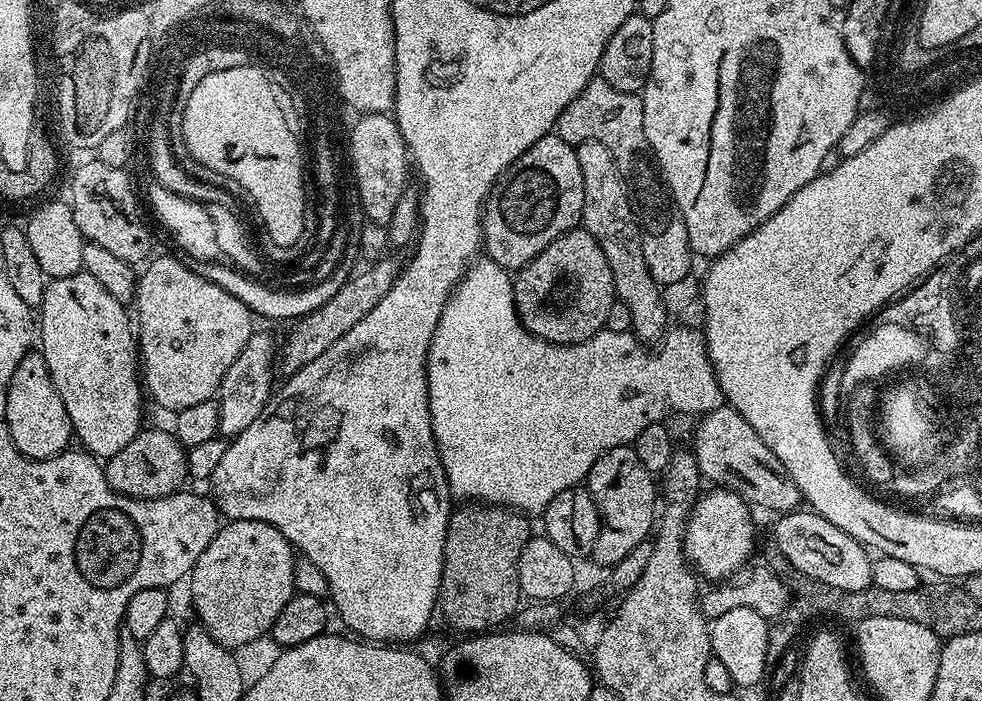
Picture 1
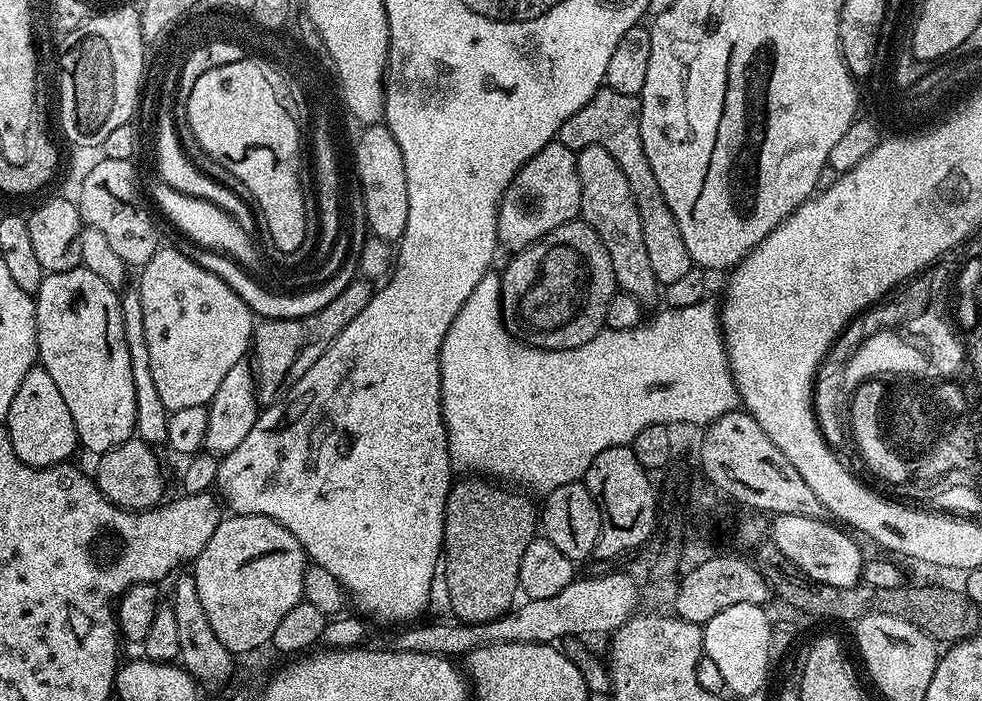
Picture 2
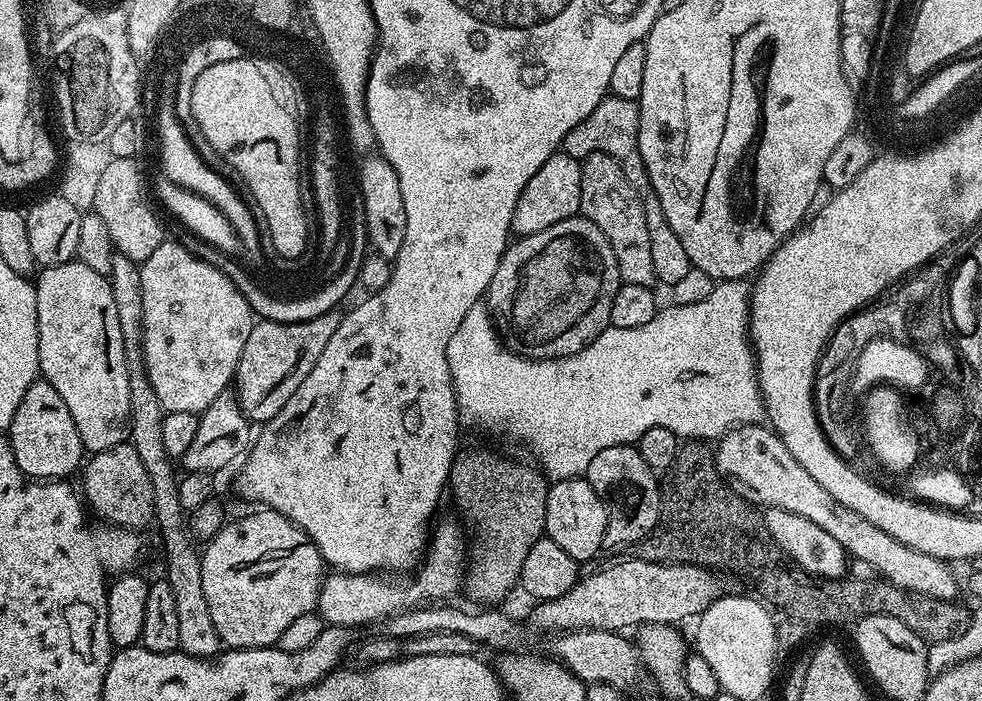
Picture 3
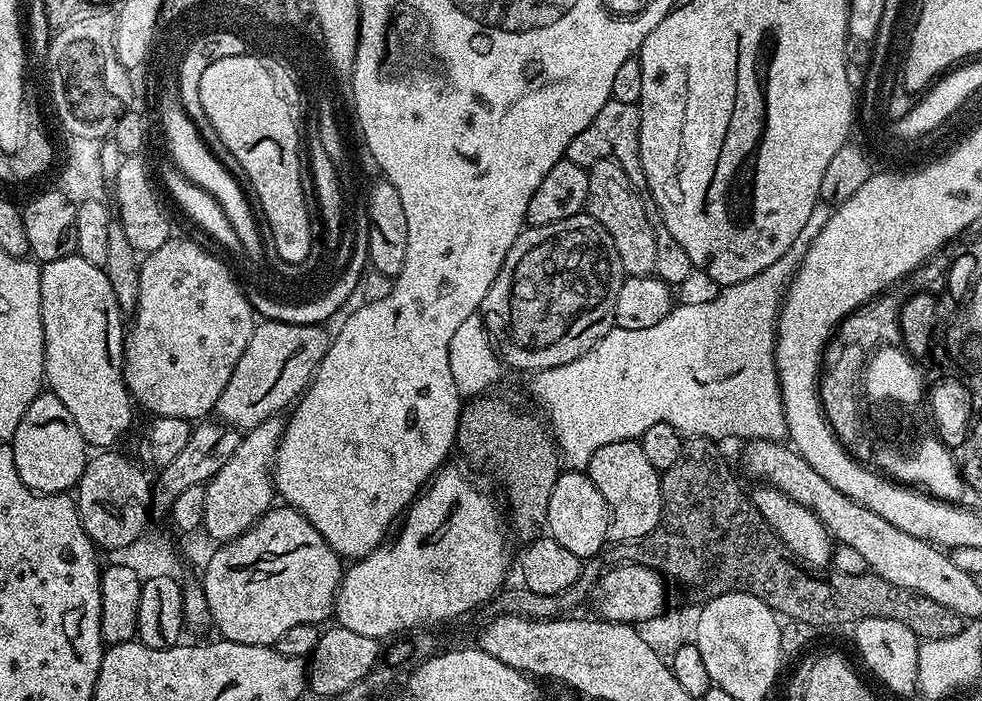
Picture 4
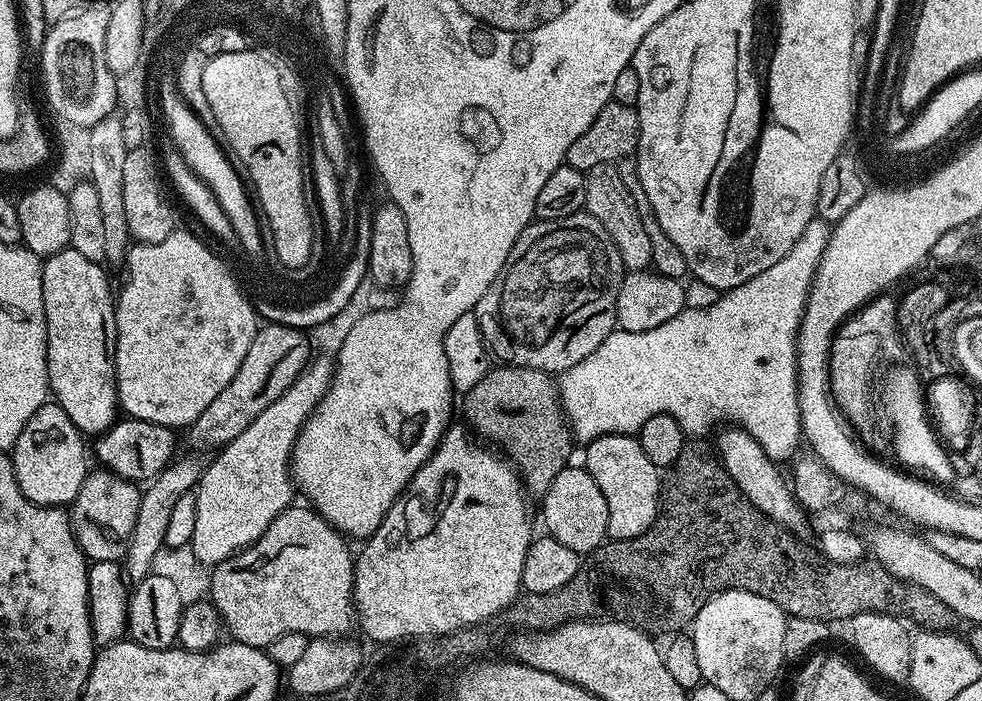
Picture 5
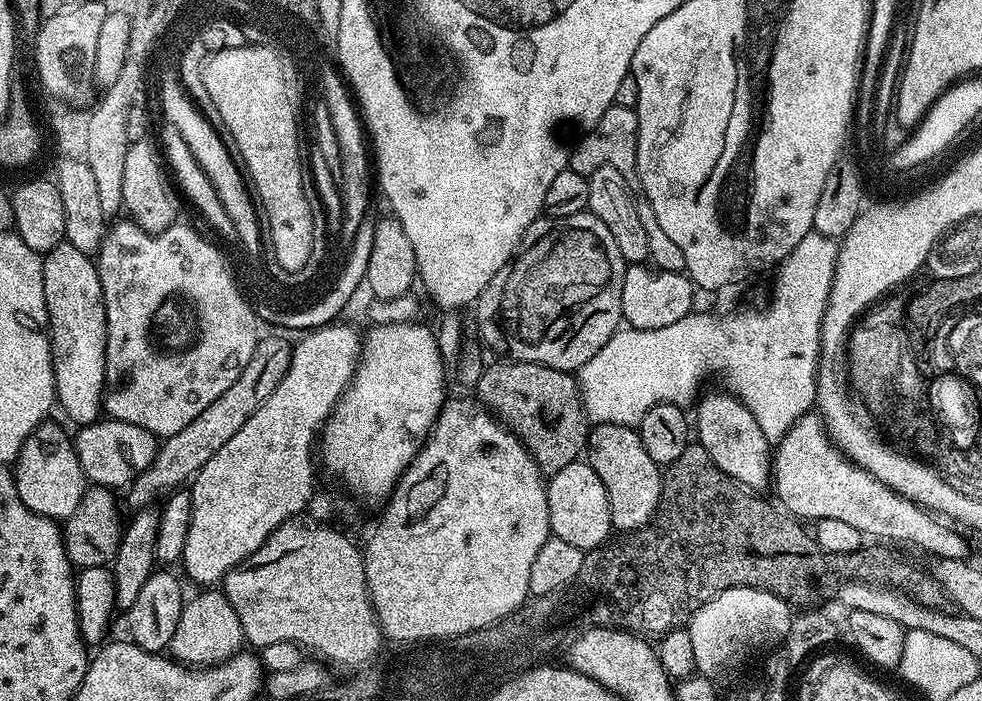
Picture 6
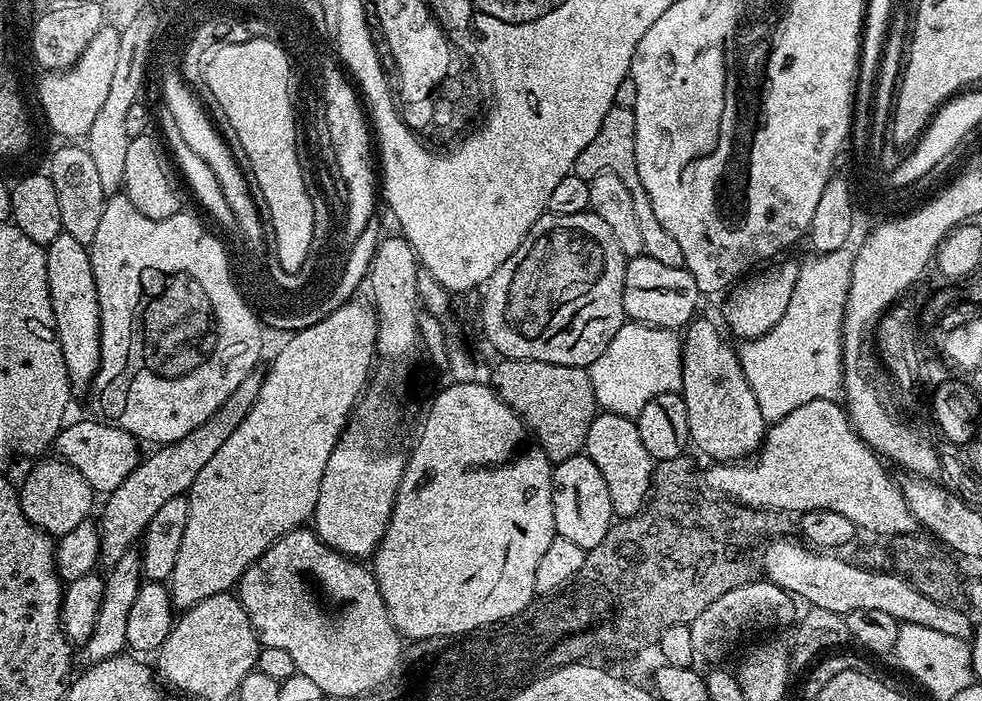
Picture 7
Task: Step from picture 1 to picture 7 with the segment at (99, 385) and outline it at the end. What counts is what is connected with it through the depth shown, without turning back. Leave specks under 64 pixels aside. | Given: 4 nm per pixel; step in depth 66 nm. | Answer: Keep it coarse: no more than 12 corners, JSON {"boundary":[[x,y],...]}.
{"boundary":[[47,244],[48,297],[68,383],[100,365],[100,311],[88,250]]}

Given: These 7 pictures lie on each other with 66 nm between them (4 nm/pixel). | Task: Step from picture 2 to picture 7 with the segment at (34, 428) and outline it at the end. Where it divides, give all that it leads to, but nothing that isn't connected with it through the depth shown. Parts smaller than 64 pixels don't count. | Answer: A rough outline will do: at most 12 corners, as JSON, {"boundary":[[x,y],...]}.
{"boundary":[[65,460],[36,464],[20,505],[53,538],[89,519],[92,487]]}

